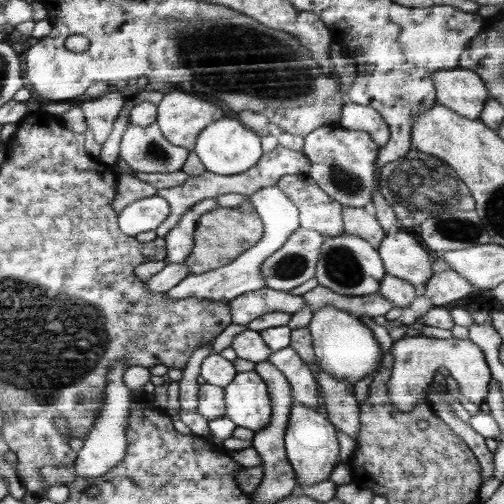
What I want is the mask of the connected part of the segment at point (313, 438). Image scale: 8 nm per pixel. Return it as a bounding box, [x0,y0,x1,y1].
[286,404,340,485]

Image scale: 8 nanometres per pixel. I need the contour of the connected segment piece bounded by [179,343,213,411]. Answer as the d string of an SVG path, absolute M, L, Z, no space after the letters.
M204 344L202 348L196 348L187 366L182 370L183 377L179 381L180 407L186 411L196 411L198 409L198 393L201 387L197 383L201 364L205 358L213 353L212 344Z

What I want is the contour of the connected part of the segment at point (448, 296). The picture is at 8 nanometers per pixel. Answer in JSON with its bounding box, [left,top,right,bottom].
[424,269,472,306]

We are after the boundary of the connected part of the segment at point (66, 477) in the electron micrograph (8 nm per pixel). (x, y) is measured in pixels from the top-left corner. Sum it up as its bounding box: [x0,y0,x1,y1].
[39,360,132,486]

